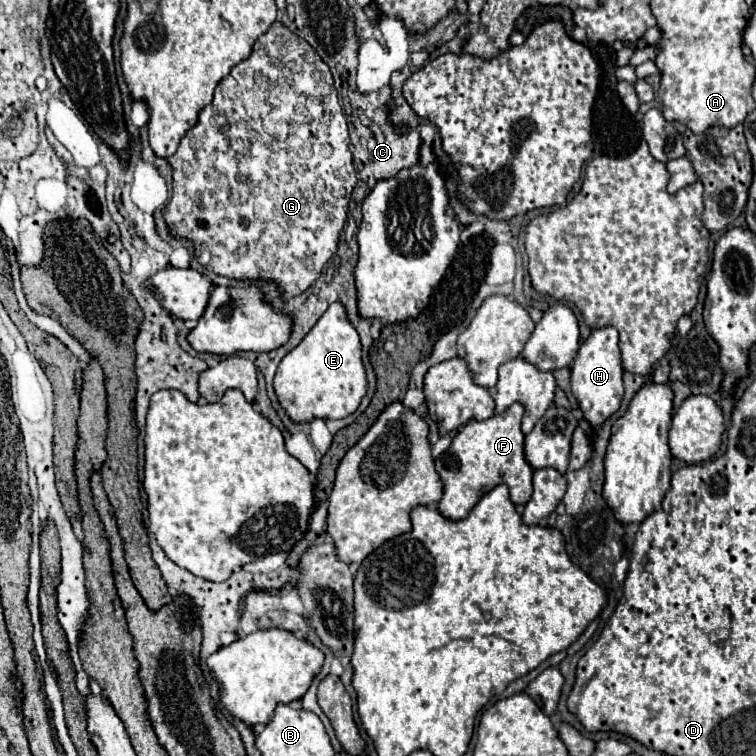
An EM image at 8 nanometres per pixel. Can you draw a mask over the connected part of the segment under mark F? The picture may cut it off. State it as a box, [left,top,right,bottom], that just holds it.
[436,402,534,520]

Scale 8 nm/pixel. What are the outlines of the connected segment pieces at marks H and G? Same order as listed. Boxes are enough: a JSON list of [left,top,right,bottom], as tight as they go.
[[572,326,622,426],[164,22,358,298]]

